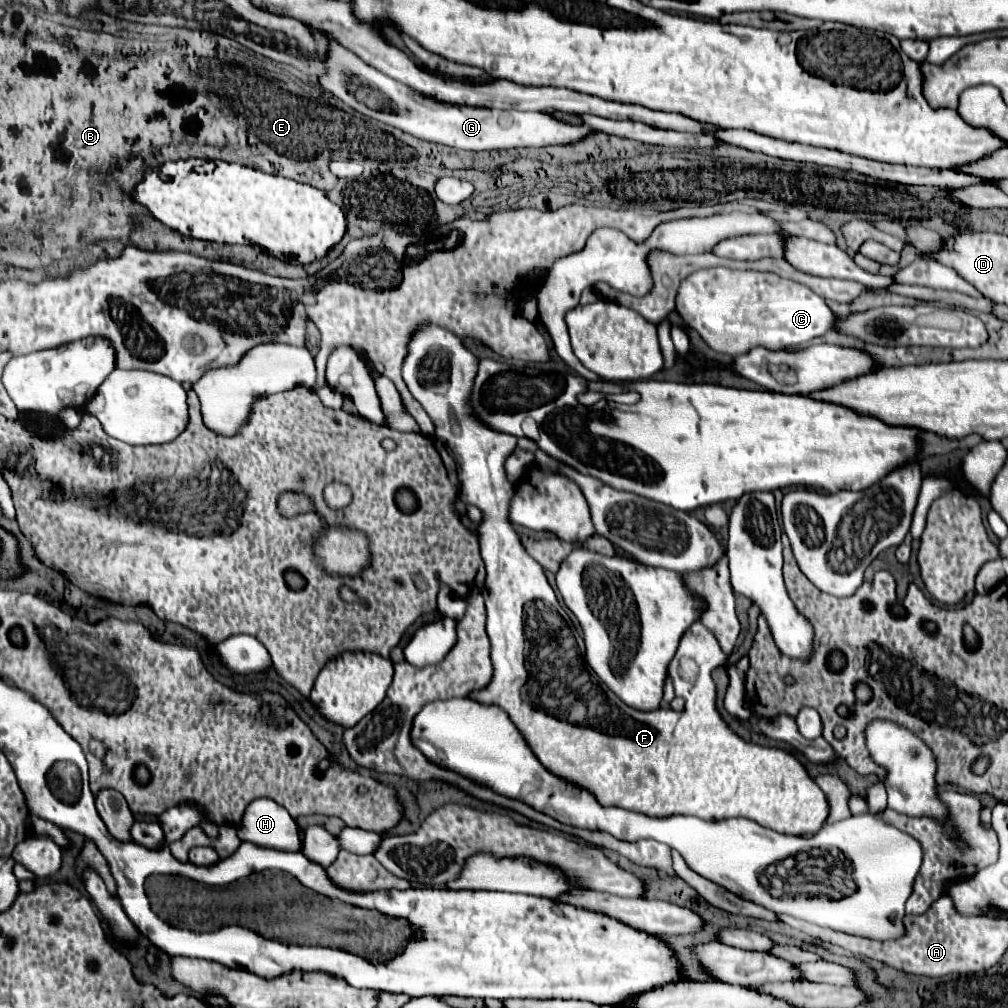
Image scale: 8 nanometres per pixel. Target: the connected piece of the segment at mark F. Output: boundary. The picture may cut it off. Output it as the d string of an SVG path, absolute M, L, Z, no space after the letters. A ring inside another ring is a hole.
M426 323L426 327L418 327L418 331L414 333L414 339L410 339L410 351L406 353L406 363L402 363L402 379L404 379L404 383L408 385L412 397L424 407L424 411L426 411L428 417L430 417L430 421L434 423L436 437L446 443L448 451L452 453L452 457L454 457L456 463L458 463L458 479L460 479L460 491L458 491L458 495L460 495L460 499L462 499L464 503L476 505L476 507L482 511L482 521L480 521L480 525L478 525L476 531L478 531L480 555L482 555L482 561L484 561L486 573L488 573L488 575L486 575L486 589L484 589L482 595L484 595L486 611L488 611L486 631L488 631L490 645L492 645L490 657L492 657L494 675L492 675L492 681L490 681L482 691L472 691L472 693L470 693L470 699L474 699L474 701L478 701L478 703L484 703L484 705L498 705L498 707L502 707L502 711L508 713L508 717L512 719L512 723L518 727L518 731L520 731L522 737L526 739L528 747L534 751L536 759L542 761L542 765L544 765L552 775L558 775L560 779L568 779L570 783L588 789L592 795L596 795L596 799L598 799L604 807L622 807L622 809L630 809L630 811L636 811L636 813L646 813L646 815L650 815L650 817L670 817L670 815L674 815L674 813L676 813L676 815L692 815L692 817L700 817L700 819L706 819L706 821L722 821L722 819L730 819L730 817L748 817L748 819L760 823L762 827L768 827L768 829L774 829L774 831L786 833L786 835L788 835L788 833L790 833L790 835L818 833L820 827L822 827L822 823L824 823L824 819L828 817L828 801L826 801L824 793L820 791L820 787L808 777L808 773L806 773L806 769L802 767L802 763L800 763L794 755L790 755L788 751L784 751L784 749L772 749L772 747L760 747L760 745L754 745L754 743L746 743L746 741L740 739L734 731L728 729L728 725L722 721L720 713L716 711L716 687L714 687L714 681L712 681L710 673L712 673L718 665L724 665L726 659L728 659L728 655L722 653L722 649L720 649L718 641L714 639L712 631L708 631L706 627L702 627L702 621L700 621L700 619L694 621L692 627L684 633L684 639L680 641L680 647L678 647L678 651L676 651L676 657L674 657L672 663L668 665L668 675L670 675L670 679L672 679L674 693L676 693L678 697L684 697L684 699L686 699L686 709L680 711L680 713L676 713L676 711L672 711L672 709L654 709L654 711L646 711L646 713L644 713L644 711L638 711L638 709L632 709L632 707L628 707L626 703L622 703L622 701L598 679L598 675L594 675L594 671L590 671L590 667L588 667L588 663L586 663L586 659L584 659L584 641L582 641L580 633L576 631L576 627L572 625L570 613L566 613L566 609L562 609L562 605L560 605L558 599L556 599L554 589L550 587L550 583L548 583L548 579L546 579L546 575L544 575L544 569L540 567L538 561L534 561L534 559L526 553L526 549L524 549L524 545L522 545L522 541L520 541L516 529L512 527L508 507L510 507L510 499L512 499L512 495L514 495L514 485L512 485L512 483L508 481L508 477L506 477L504 461L506 461L508 455L514 451L516 439L514 439L512 435L504 435L504 433L490 431L488 427L482 425L482 421L478 421L478 419L472 415L472 411L470 411L470 407L468 407L468 397L470 397L470 391L472 391L472 381L474 381L474 361L478 361L478 359L462 345L462 341L458 339L458 335L454 335L452 331L446 331L444 327L434 327L432 323ZM682 657L690 657L690 659L696 661L698 673L696 673L696 679L694 679L694 681L686 681L686 679L678 673L678 661L680 661ZM522 701L536 701L536 709L538 709L538 711L536 711L534 707L530 707L530 705L524 705Z

